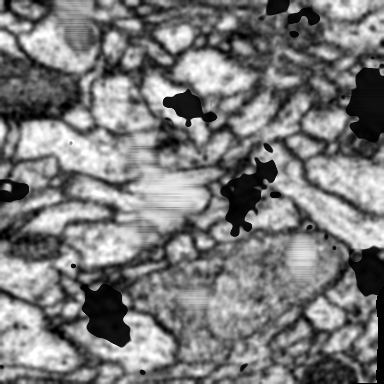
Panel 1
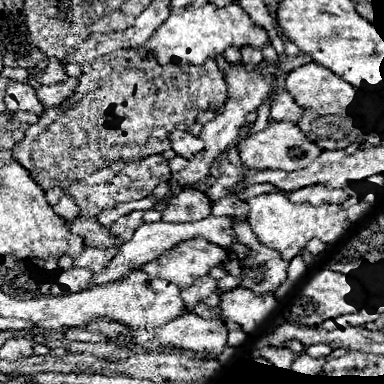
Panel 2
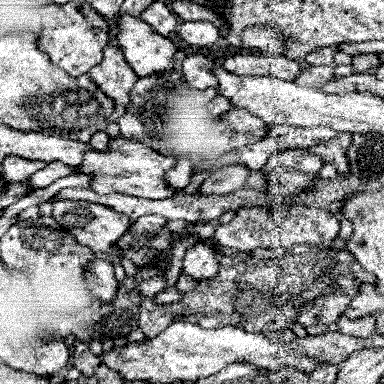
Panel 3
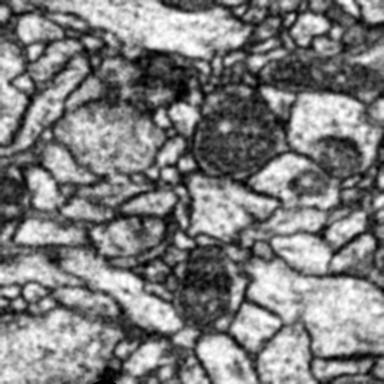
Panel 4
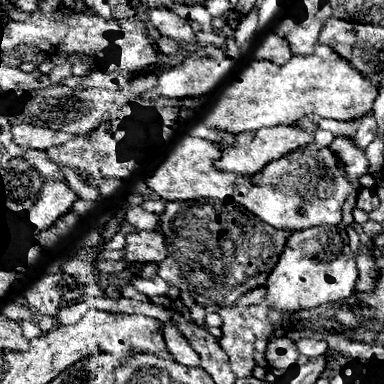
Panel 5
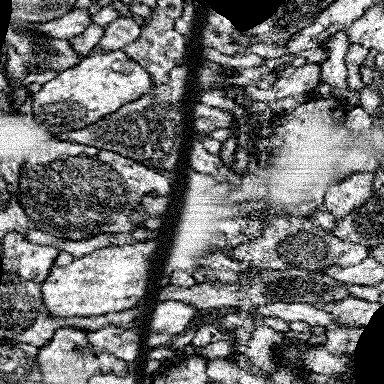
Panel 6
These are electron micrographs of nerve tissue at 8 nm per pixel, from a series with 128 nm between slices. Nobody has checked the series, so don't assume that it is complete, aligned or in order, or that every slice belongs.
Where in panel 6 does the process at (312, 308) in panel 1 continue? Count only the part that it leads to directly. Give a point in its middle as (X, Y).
(375, 29)

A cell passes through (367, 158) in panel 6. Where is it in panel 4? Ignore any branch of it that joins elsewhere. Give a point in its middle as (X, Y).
(55, 157)

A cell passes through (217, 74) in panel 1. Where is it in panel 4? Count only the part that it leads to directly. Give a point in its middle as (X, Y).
(95, 303)

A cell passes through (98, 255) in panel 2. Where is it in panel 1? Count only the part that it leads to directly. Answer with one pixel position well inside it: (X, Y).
(303, 149)

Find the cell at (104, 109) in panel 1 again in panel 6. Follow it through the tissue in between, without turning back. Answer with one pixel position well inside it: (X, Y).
(125, 343)

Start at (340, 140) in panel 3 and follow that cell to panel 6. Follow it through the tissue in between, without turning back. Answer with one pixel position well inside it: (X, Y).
(343, 195)

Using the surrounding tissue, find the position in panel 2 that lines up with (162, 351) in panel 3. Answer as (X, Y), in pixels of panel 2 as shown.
(186, 37)

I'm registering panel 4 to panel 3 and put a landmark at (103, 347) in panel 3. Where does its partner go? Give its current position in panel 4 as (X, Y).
(300, 54)

